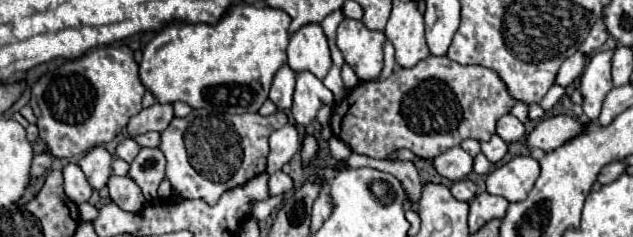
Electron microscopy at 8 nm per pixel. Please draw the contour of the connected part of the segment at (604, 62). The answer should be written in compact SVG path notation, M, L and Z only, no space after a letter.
M615 49L599 51L591 55L583 75L581 75L581 93L583 93L583 111L585 115L595 121L599 117L601 105L607 97L607 93L613 89L611 85L611 57Z

